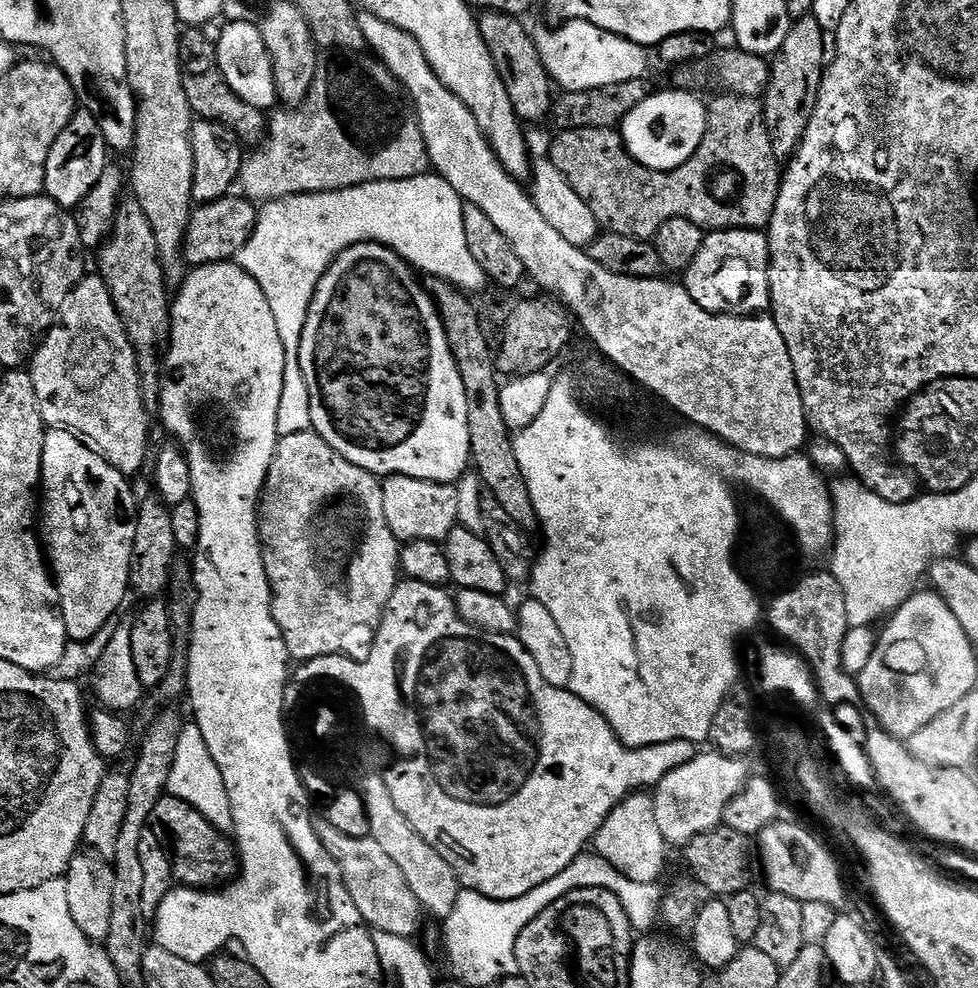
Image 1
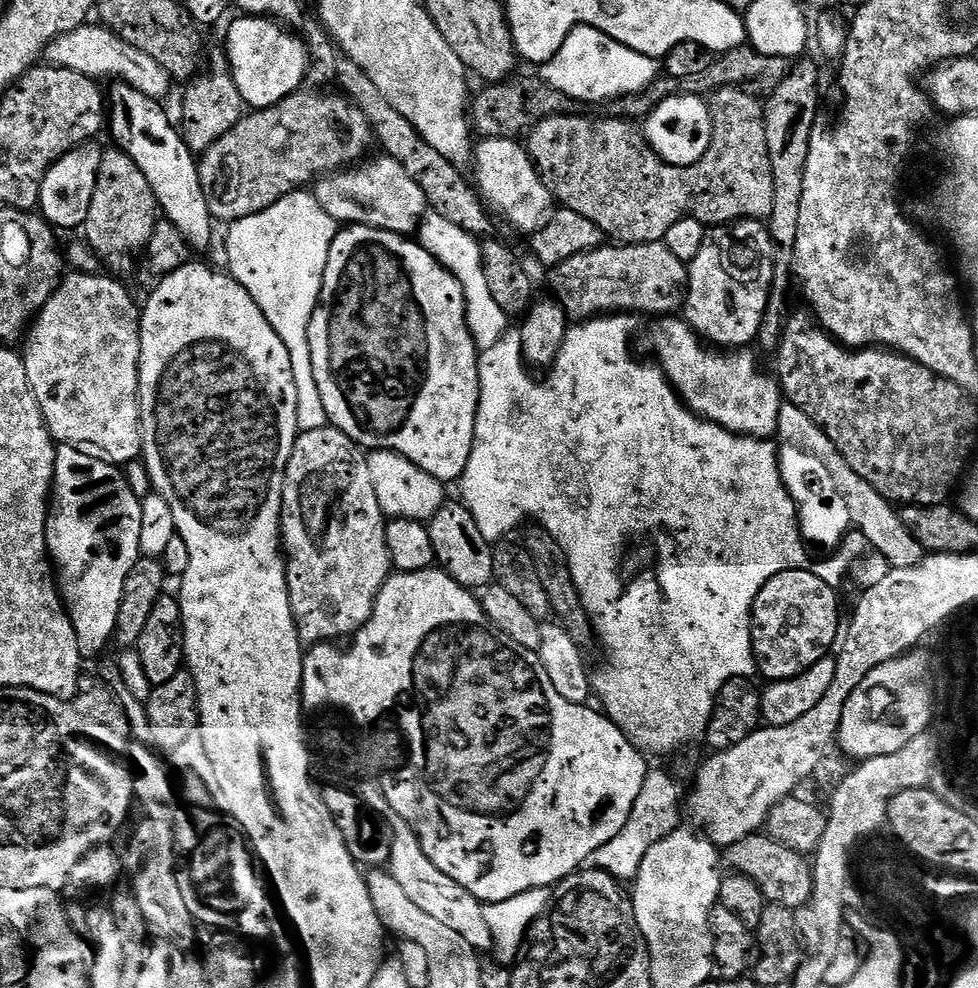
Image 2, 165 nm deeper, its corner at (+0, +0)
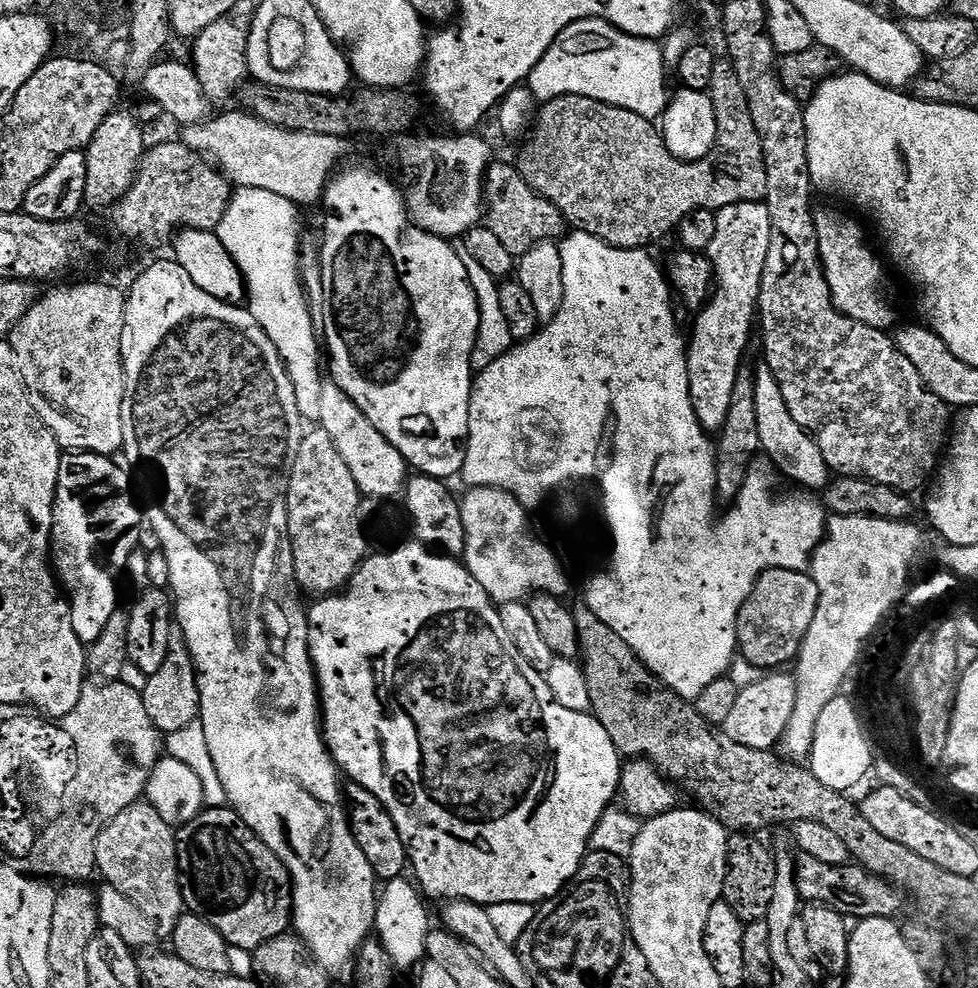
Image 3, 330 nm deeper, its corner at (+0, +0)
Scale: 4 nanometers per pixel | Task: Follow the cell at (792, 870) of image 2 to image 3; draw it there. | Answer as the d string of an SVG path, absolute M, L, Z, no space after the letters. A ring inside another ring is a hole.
M801 855L796 865L796 882L801 901L811 902L813 905L828 905L839 909L845 918L856 916L857 921L870 918L891 919L900 908L897 889L863 866L836 867L817 858Z

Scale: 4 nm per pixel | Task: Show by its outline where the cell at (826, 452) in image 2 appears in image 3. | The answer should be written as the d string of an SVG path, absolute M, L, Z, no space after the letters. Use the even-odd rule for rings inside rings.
M763 368L755 379L755 409L758 410L758 430L761 435L761 449L772 457L779 454L786 458L802 476L803 480L812 488L825 491L832 480L832 471L826 462L822 450L811 436L811 433L794 421L789 408L785 404L785 395L782 394L781 384L770 368Z

